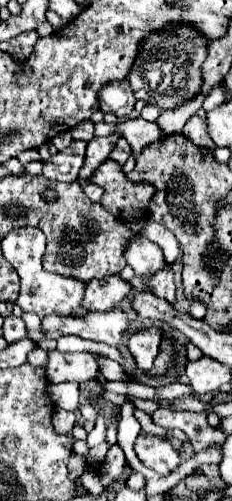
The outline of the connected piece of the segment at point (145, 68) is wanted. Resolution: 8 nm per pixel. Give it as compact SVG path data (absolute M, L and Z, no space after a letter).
M173 25L173 29L167 27L161 29L161 33L149 33L139 41L139 55L127 77L135 97L157 105L161 111L177 109L179 105L191 101L203 87L201 65L203 59L207 59L207 51L209 39L191 25Z

